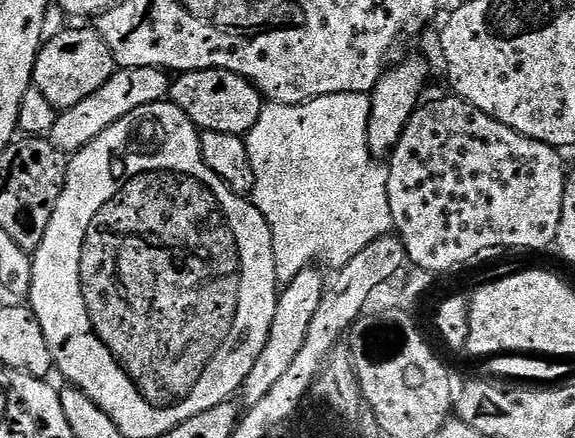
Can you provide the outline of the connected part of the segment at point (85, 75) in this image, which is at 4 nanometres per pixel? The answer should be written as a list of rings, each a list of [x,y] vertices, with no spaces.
[[[94,27],[63,29],[56,37],[48,36],[44,40],[31,79],[34,89],[41,91],[45,100],[53,103],[56,111],[62,111],[69,107],[77,107],[81,99],[89,99],[93,91],[105,87],[116,68],[113,51],[109,51],[105,39],[101,39]]]

